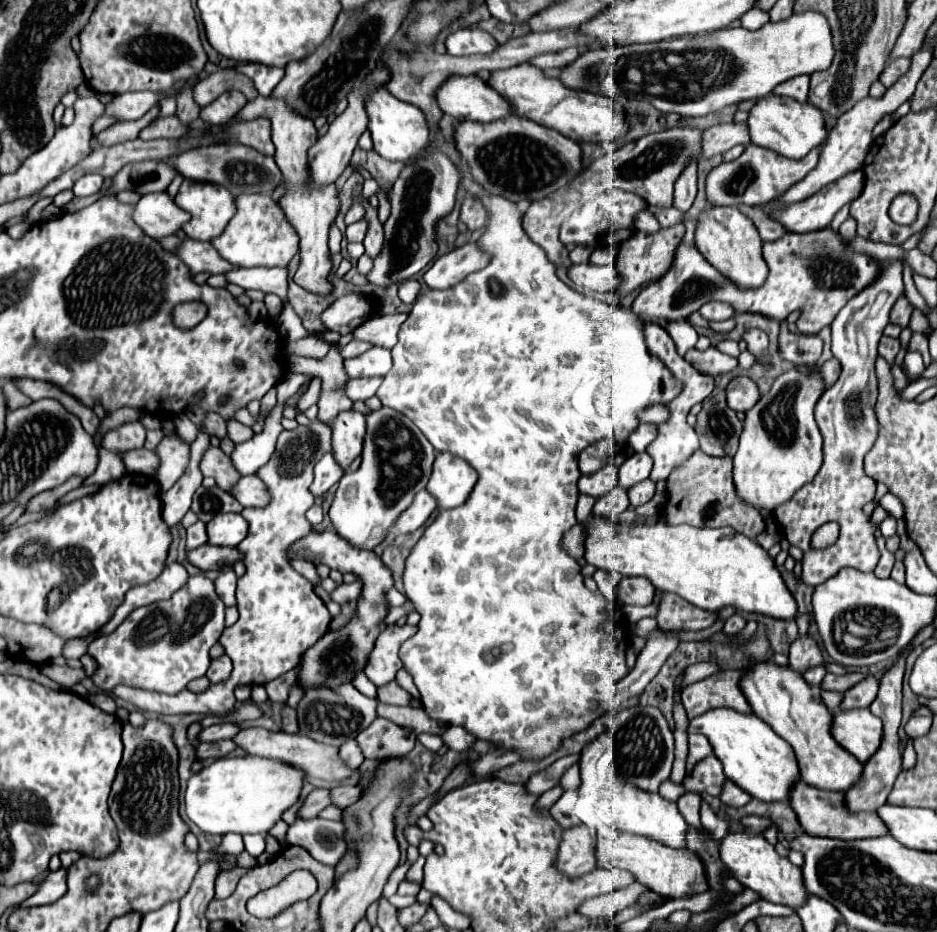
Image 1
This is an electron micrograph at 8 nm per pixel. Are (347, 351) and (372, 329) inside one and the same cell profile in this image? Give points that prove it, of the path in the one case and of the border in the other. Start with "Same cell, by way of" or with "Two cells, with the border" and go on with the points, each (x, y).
Two cells, with the border (354, 338), (363, 342), (367, 342), (367, 344), (372, 344), (373, 346)

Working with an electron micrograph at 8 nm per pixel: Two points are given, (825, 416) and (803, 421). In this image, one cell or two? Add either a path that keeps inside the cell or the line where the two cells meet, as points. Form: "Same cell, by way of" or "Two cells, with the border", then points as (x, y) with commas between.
Two cells, with the border (817, 474), (823, 463), (823, 437), (819, 430), (819, 425), (816, 423), (814, 411), (816, 403), (822, 396), (822, 393), (824, 393), (825, 388)

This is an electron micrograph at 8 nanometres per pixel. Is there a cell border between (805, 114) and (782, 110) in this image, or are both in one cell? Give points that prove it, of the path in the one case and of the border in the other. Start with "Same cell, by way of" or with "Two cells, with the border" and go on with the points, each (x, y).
Same cell, by way of (798, 123), (780, 119)

